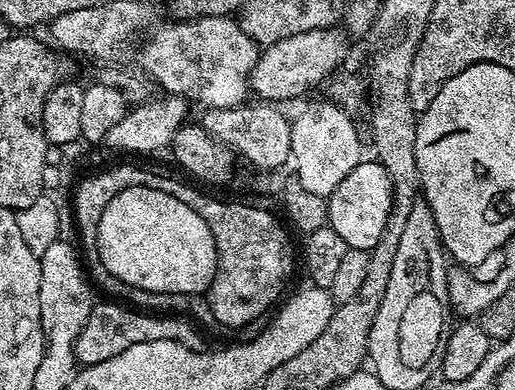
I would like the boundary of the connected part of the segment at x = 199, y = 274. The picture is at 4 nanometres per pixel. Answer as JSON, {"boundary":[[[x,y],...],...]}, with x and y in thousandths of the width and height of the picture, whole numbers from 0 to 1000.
{"boundary":[[[256,479],[223,495],[188,564],[188,646],[216,710],[293,751],[367,756],[404,749],[419,700],[419,628],[402,569],[369,528],[309,482]]]}

